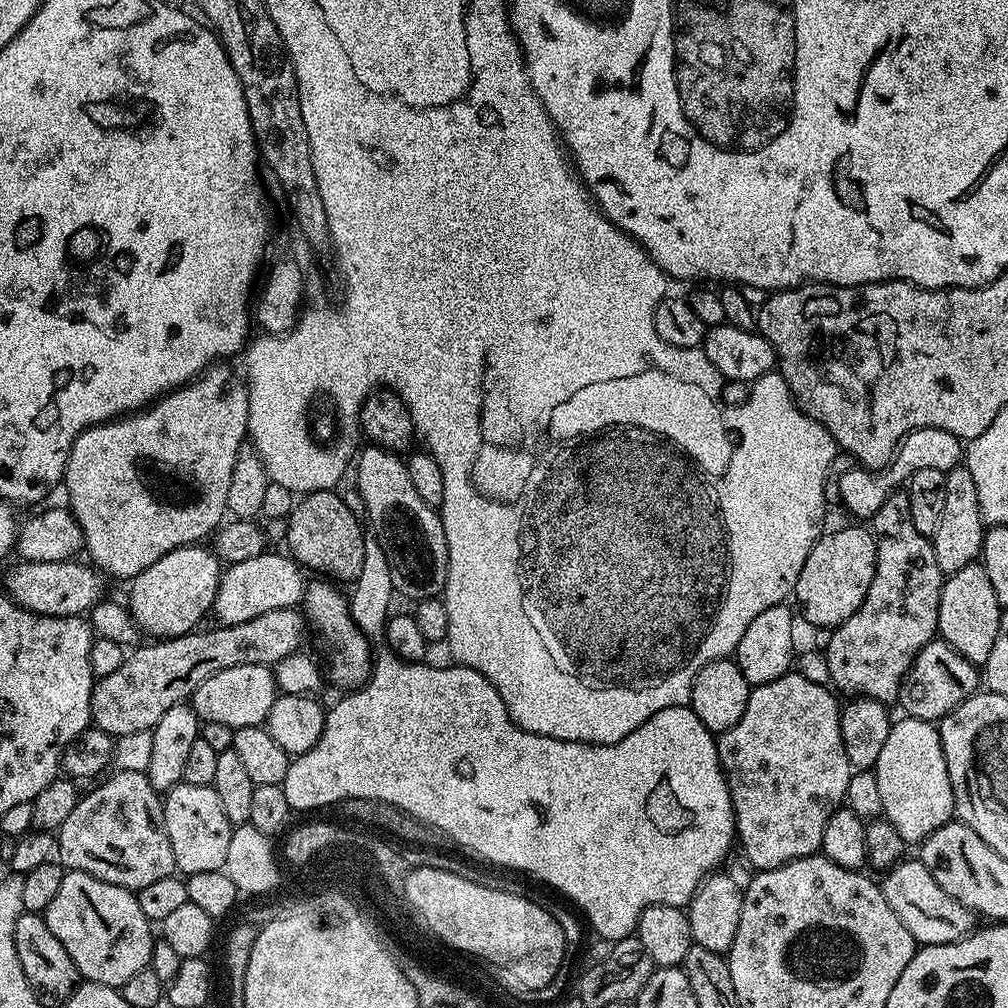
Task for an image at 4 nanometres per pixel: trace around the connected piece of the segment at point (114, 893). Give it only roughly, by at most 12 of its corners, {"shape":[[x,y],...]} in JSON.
{"shape":[[68,870],[42,915],[89,984],[152,963],[127,888]]}

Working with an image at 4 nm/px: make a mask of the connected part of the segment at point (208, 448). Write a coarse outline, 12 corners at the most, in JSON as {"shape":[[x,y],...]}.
{"shape":[[220,362],[78,434],[87,559],[124,582],[225,523],[248,390]]}

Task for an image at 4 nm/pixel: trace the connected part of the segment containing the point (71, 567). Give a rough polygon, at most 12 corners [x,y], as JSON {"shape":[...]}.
{"shape":[[20,560],[3,591],[39,616],[84,616],[105,599],[91,563]]}

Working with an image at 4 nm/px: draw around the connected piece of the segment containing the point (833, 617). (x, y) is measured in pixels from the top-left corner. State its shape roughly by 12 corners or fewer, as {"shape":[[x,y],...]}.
{"shape":[[867,527],[821,535],[794,593],[814,627],[862,606],[876,569]]}

